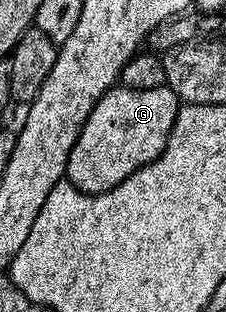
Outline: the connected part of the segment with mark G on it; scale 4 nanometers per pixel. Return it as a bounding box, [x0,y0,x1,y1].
[67,84,181,195]

